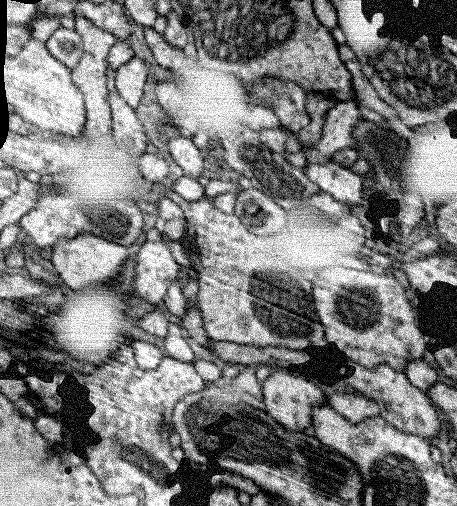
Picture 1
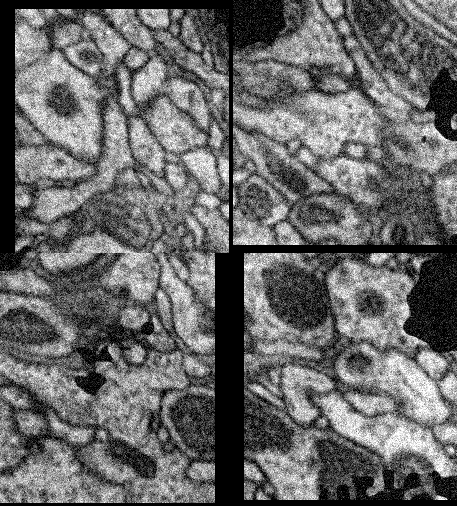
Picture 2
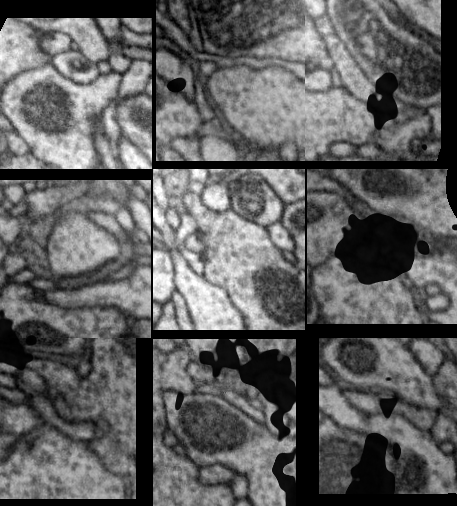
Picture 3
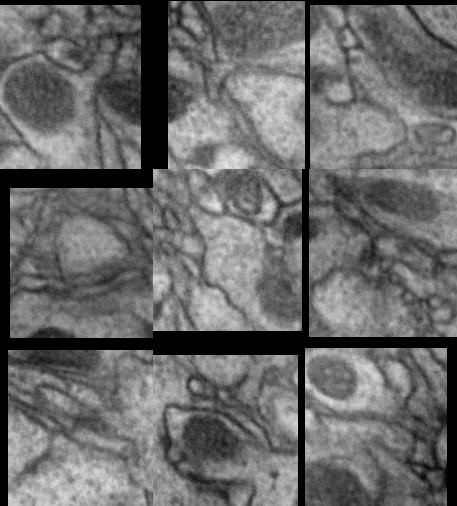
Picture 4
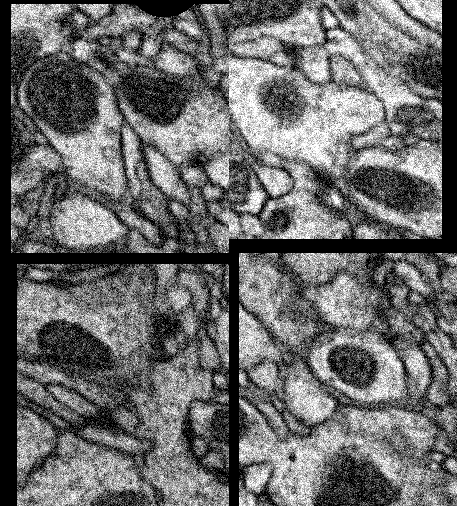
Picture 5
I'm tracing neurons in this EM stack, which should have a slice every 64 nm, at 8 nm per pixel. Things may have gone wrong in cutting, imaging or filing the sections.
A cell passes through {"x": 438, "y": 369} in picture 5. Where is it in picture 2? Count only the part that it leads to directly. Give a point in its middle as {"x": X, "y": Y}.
{"x": 456, "y": 391}

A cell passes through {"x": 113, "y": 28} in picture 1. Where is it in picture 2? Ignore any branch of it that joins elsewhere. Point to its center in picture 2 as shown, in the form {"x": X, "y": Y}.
{"x": 123, "y": 16}

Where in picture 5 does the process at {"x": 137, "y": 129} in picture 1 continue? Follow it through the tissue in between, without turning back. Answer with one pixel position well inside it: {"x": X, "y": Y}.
{"x": 165, "y": 176}

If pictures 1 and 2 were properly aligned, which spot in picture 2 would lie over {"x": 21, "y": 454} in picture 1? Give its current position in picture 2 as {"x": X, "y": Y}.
{"x": 7, "y": 450}

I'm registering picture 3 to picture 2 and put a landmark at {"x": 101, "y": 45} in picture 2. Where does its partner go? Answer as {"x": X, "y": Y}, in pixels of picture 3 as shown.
{"x": 85, "y": 53}

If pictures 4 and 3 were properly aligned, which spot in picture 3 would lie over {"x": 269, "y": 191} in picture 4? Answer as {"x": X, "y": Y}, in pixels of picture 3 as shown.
{"x": 273, "y": 190}

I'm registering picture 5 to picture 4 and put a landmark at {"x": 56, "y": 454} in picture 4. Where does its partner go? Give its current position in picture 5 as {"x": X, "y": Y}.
{"x": 64, "y": 452}

